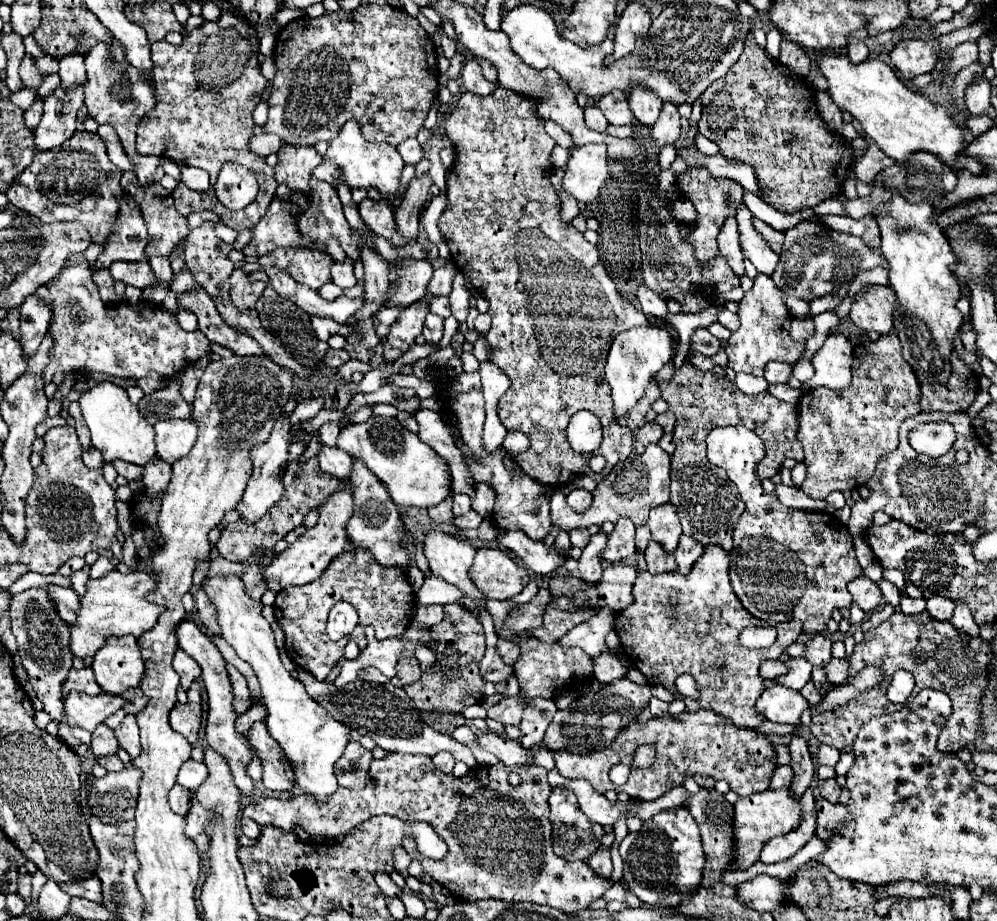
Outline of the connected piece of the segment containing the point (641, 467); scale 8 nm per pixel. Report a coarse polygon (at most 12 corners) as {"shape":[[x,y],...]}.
{"shape":[[648,444],[598,482],[584,514],[564,492],[552,502],[558,530],[588,528],[628,516],[648,522],[650,508],[670,498],[670,456]]}

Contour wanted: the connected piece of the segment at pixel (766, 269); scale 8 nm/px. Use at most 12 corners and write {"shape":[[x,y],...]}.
{"shape":[[738,208],[744,256],[760,274],[776,270],[778,254],[752,226],[752,212]]}

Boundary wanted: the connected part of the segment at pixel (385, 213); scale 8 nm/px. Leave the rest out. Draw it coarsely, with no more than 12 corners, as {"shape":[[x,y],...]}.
{"shape":[[366,198],[360,202],[360,216],[372,232],[394,246],[406,240],[392,224],[394,206]]}

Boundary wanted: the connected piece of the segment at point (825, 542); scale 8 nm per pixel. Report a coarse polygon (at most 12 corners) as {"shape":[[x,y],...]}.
{"shape":[[714,428],[746,504],[730,580],[754,618],[822,632],[862,574],[848,528],[764,492],[762,440]]}

